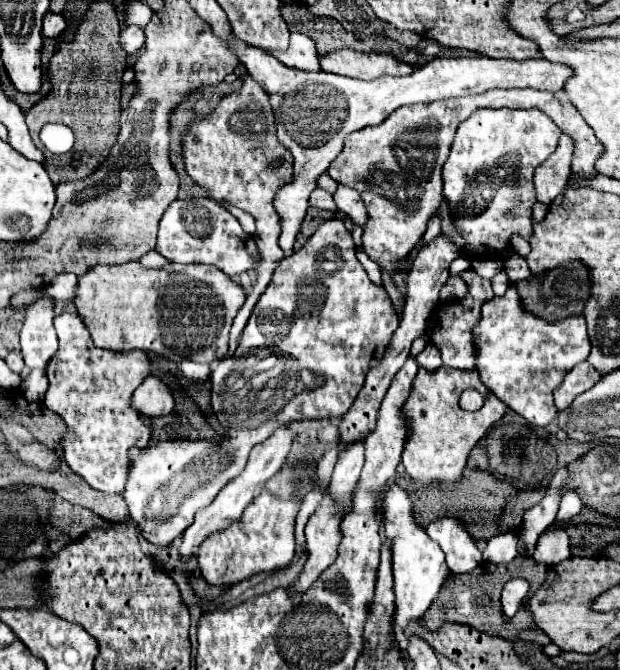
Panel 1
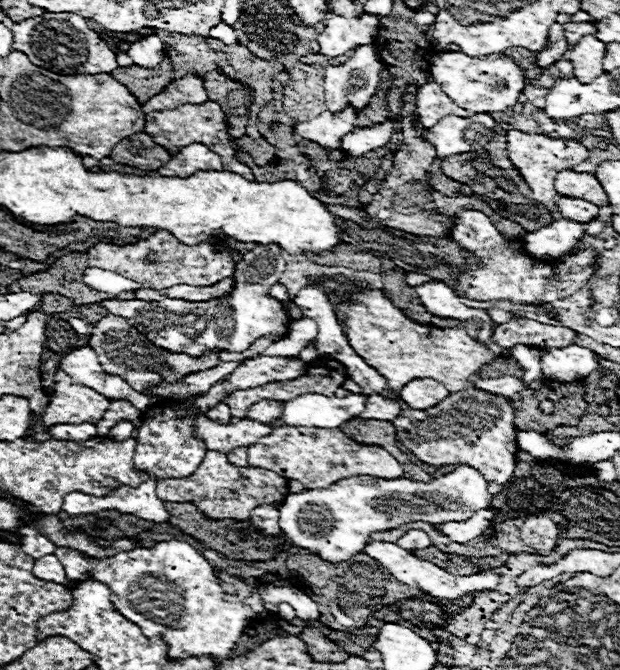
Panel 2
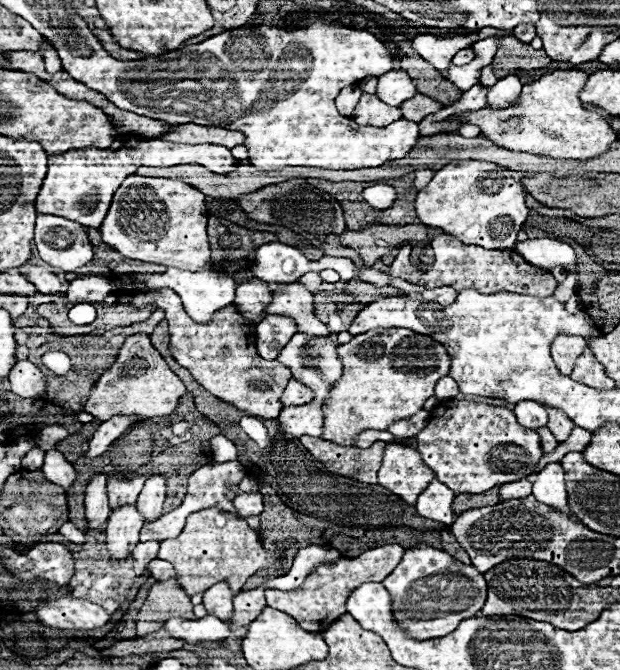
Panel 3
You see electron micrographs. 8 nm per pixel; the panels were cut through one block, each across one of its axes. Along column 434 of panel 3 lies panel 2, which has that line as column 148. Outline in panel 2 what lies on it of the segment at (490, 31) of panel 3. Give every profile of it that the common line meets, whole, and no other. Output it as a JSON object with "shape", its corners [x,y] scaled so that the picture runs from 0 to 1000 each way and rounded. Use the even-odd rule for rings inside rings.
{"shape":[[[235,54],[226,63],[216,63],[206,72],[206,84],[216,90],[216,96],[223,99],[235,99],[235,101],[248,101],[261,93],[265,84],[265,66],[255,54]]]}

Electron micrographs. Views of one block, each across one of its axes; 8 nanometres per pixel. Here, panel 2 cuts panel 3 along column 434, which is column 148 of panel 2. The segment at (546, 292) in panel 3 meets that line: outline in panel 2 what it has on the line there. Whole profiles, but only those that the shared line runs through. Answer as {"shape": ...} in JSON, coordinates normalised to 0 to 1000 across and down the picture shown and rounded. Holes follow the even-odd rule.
{"shape":[[[252,346],[232,358],[223,358],[219,364],[168,364],[158,361],[142,376],[142,394],[168,403],[190,406],[216,421],[226,421],[232,430],[261,433],[284,424],[303,424],[303,427],[342,427],[368,412],[377,409],[381,391],[374,388],[374,379],[352,376],[342,364],[326,361],[319,367],[300,367],[290,364],[277,349],[271,346]]]}

